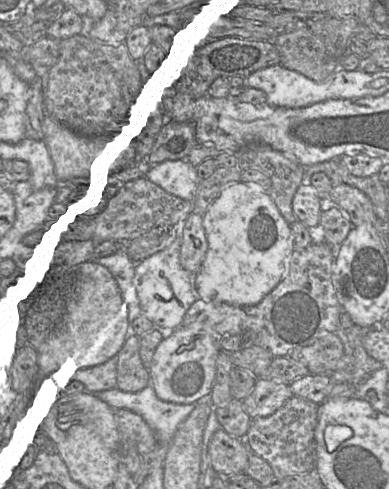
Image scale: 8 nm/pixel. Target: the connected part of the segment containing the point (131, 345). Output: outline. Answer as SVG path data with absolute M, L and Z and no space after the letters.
M129 326L125 342L116 355L117 388L125 392L138 392L150 383L149 371L139 356L139 340Z

